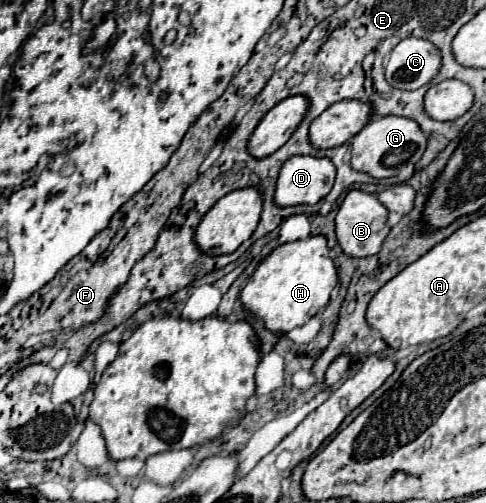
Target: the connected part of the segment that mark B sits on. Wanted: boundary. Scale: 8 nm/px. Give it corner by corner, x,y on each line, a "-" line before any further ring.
349,191
349,195
345,197
343,205
337,211
335,217
335,225
337,225
337,239
341,249
351,255
351,257
369,257
369,255
377,255
383,247
383,241
387,239
391,227
387,225
387,217
389,211
383,207
383,203
379,203
379,199
371,193
365,191

